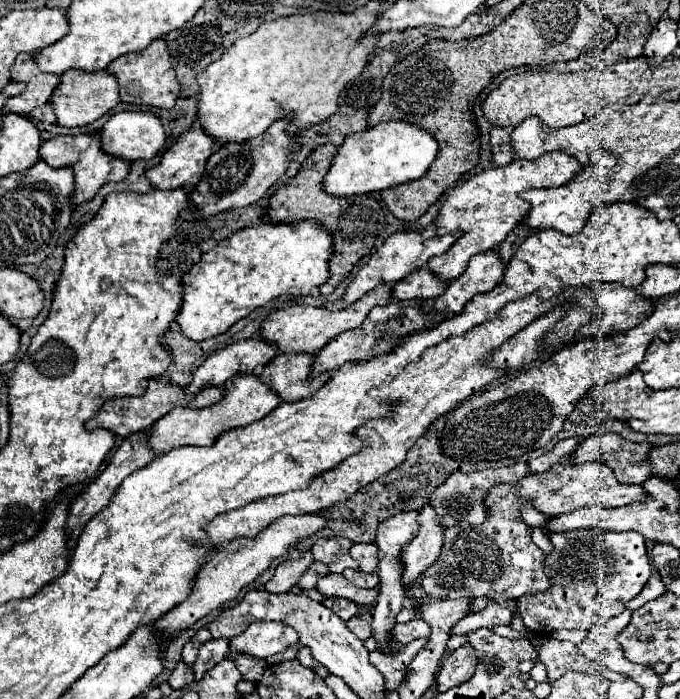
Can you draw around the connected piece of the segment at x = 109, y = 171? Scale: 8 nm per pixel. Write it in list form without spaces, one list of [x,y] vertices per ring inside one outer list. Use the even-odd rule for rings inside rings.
[[[98,133],[88,135],[60,135],[54,139],[48,139],[40,147],[40,159],[46,161],[50,167],[72,167],[74,169],[74,193],[72,193],[72,205],[84,205],[90,201],[104,183],[110,181],[122,181],[128,175],[130,163],[124,159],[108,157],[102,151]]]

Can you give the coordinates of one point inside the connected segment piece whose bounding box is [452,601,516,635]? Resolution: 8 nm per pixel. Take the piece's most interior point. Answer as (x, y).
(495, 613)

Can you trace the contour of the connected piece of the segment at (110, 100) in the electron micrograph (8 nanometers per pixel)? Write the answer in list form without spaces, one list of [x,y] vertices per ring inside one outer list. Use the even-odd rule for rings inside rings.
[[[70,69],[60,75],[60,83],[52,93],[50,99],[54,113],[56,113],[56,123],[62,127],[84,127],[88,123],[94,123],[100,119],[104,113],[114,109],[120,103],[118,95],[118,81],[114,75],[106,71],[98,73],[80,73],[76,69]]]

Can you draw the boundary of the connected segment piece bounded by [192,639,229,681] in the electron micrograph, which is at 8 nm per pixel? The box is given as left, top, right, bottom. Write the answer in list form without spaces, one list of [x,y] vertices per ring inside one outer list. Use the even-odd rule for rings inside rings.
[[[210,639],[210,641],[206,641],[206,643],[200,647],[198,657],[196,657],[194,665],[192,665],[192,669],[194,669],[194,679],[196,679],[196,681],[202,679],[202,675],[204,675],[208,669],[212,669],[218,661],[225,659],[228,652],[228,640]]]

